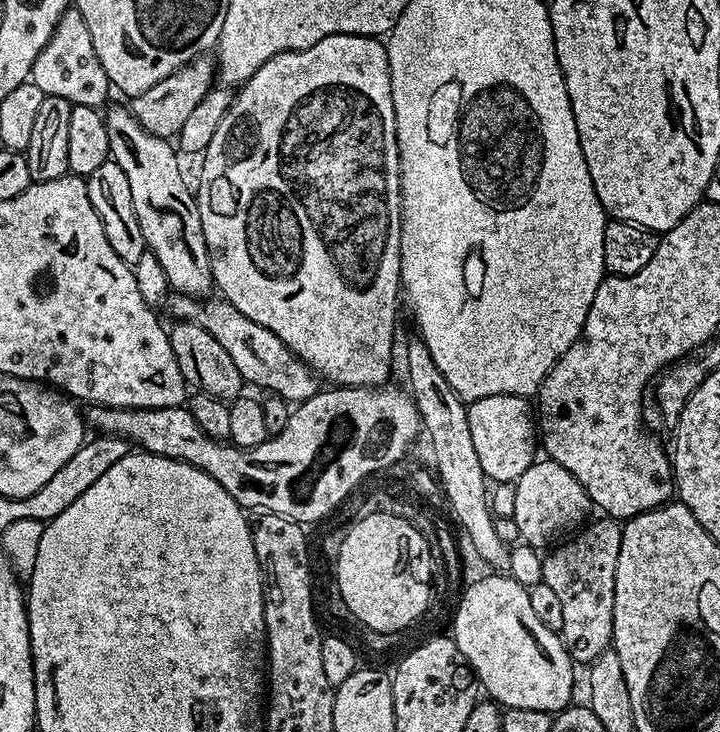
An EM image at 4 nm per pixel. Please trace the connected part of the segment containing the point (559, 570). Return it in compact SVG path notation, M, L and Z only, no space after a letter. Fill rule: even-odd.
M600 518L589 528L581 527L577 536L565 544L557 543L549 556L540 562L540 578L543 587L552 591L560 607L558 635L564 641L564 649L577 665L587 666L609 651L614 622L614 578L618 570L618 550L622 546L621 525L612 518Z

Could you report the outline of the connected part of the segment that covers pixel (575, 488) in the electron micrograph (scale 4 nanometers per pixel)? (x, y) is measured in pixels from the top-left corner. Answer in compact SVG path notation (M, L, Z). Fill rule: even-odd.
M540 458L518 477L515 488L515 504L514 514L512 515L512 523L515 524L521 541L531 545L533 548L540 550L542 546L548 542L553 543L564 530L574 526L581 525L582 521L592 510L592 503L589 496L586 494L584 487L564 466L559 466L558 463L547 458Z

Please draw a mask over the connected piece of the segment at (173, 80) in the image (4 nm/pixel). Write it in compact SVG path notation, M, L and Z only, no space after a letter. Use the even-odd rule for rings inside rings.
M208 54L196 56L189 64L183 64L178 70L174 70L174 74L162 78L162 82L150 86L150 90L146 90L141 96L131 97L130 111L146 131L165 138L179 137L186 118L193 112L194 106L202 102L202 98L213 88L217 79L218 64L210 57Z

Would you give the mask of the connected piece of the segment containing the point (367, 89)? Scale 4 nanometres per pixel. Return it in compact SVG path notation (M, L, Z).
M337 34L337 36L327 36L327 37L326 37L326 38L322 38L322 39L321 39L321 40L320 40L320 41L319 41L319 42L318 42L318 43L317 43L317 44L315 44L315 45L314 45L314 46L310 46L310 47L309 47L309 48L302 48L302 49L300 49L300 51L299 51L299 52L280 52L280 53L278 53L278 54L277 54L277 55L276 55L276 56L275 56L275 57L274 57L274 58L270 58L270 59L269 59L269 60L268 60L268 61L267 61L267 62L265 62L265 63L264 63L264 64L263 64L263 66L262 66L262 67L261 67L261 68L260 68L260 69L259 69L259 70L258 70L258 71L256 71L256 73L254 73L254 75L253 75L253 76L251 76L251 78L249 78L249 80L247 80L247 81L246 81L246 82L245 82L245 83L244 83L244 85L243 85L243 86L242 86L242 87L241 87L241 88L240 88L240 89L239 89L239 91L237 91L237 92L236 92L236 93L235 93L235 96L234 96L234 99L233 99L233 101L232 101L232 105L231 105L231 106L230 106L230 110L229 110L229 111L228 111L228 112L227 112L227 113L226 113L226 114L225 114L225 116L224 116L224 117L223 117L223 118L222 118L222 122L218 122L218 126L217 126L217 127L216 127L216 129L215 129L215 130L214 130L214 140L211 140L211 141L210 141L210 142L209 142L209 144L208 144L208 147L207 147L207 149L206 149L206 152L207 152L207 155L205 155L205 156L204 156L204 157L203 157L203 159L204 159L204 158L205 158L205 160L204 160L204 169L202 169L202 170L201 170L201 172L200 172L200 192L199 192L199 188L198 188L198 191L197 191L197 192L196 192L196 193L195 193L195 198L196 198L196 205L197 205L197 206L198 206L198 207L199 207L199 208L200 208L200 217L201 217L201 218L202 218L202 234L203 234L203 235L204 235L204 237L205 237L205 238L206 238L206 246L207 246L207 247L208 247L208 267L209 267L209 269L210 269L210 276L211 276L211 279L212 279L212 280L213 280L213 281L214 281L214 284L215 284L215 280L216 280L216 284L217 284L217 286L218 286L218 287L220 287L220 292L219 292L219 295L220 295L220 296L221 296L221 297L223 297L223 299L226 299L226 300L228 300L228 301L230 301L230 303L231 303L231 304L232 304L232 305L234 305L234 307L235 307L235 308L237 308L237 309L238 309L238 310L239 310L239 311L240 311L240 312L241 312L241 313L242 313L242 314L246 314L246 318L250 318L250 319L251 319L251 320L253 320L253 321L254 321L254 322L258 322L258 323L259 323L259 324L260 324L260 325L261 325L261 326L263 326L263 327L264 327L264 328L265 328L265 329L266 329L266 330L270 330L270 331L271 331L271 332L272 332L272 333L273 333L273 334L274 334L274 335L275 335L275 336L276 336L276 337L277 337L277 338L279 338L279 339L280 339L280 340L281 340L281 342L283 342L283 343L284 343L284 345L286 345L286 346L287 346L287 348L288 348L288 349L290 349L290 350L291 350L291 352L292 352L292 354L293 354L293 356L295 356L295 357L297 357L297 358L299 358L299 359L301 359L301 360L303 360L303 361L304 361L304 363L305 363L305 364L307 364L307 365L308 365L308 367L309 367L309 368L311 368L311 369L312 369L312 371L313 371L313 373L316 373L316 374L319 374L319 375L320 375L320 372L321 372L321 374L322 374L322 375L324 375L324 376L325 376L325 378L326 378L326 379L328 379L328 382L331 382L331 383L332 383L332 384L333 384L333 385L336 385L336 386L347 386L347 387L350 387L350 388L375 388L375 387L377 387L377 386L384 386L384 385L387 385L387 384L388 384L388 383L389 383L389 380L388 380L388 375L390 375L390 374L391 374L391 372L392 372L392 335L394 335L394 334L395 334L395 332L396 332L396 296L395 296L395 292L396 292L396 288L397 288L397 292L398 292L398 285L399 285L399 284L400 284L400 225L401 225L401 223L402 223L402 220L401 220L401 217L400 217L400 215L401 215L401 212L402 212L402 208L401 208L401 205L400 205L400 203L401 203L401 199L400 199L400 165L399 165L399 163L400 163L400 144L399 144L399 143L398 143L398 141L397 141L397 140L396 140L396 111L395 111L395 110L394 110L394 102L393 102L393 101L392 101L392 83L391 83L391 82L390 82L390 74L389 74L389 73L388 73L388 49L387 49L387 47L385 47L385 45L384 45L384 44L383 44L383 43L381 43L381 41L380 41L380 40L379 40L379 39L376 39L376 38L373 38L373 37L370 37L370 36L351 36L351 35L350 35L350 34Z

